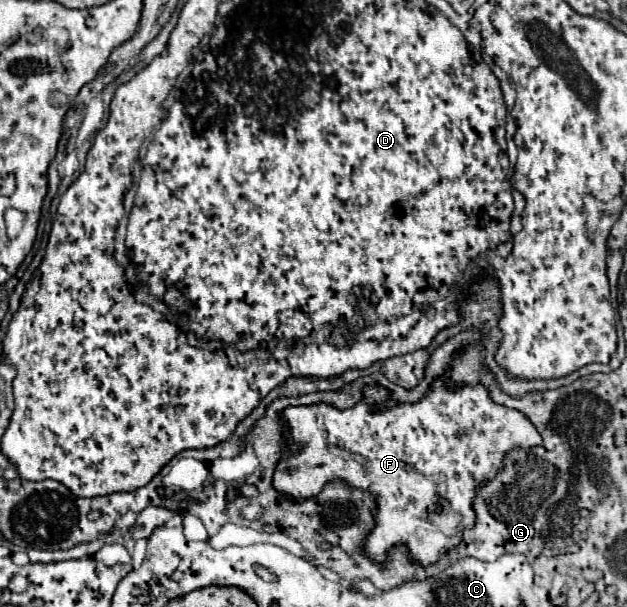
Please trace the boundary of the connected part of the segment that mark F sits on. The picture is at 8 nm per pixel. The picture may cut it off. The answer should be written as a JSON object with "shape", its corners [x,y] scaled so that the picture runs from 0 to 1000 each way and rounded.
{"shape":[[[694,621],[678,654],[662,664],[630,664],[620,674],[611,674],[611,664],[624,654],[624,644],[604,631],[585,634],[579,641],[576,661],[557,674],[541,674],[528,664],[502,667],[474,667],[455,671],[445,680],[448,700],[458,703],[451,717],[455,736],[477,740],[477,746],[451,746],[448,759],[439,766],[435,806],[448,809],[458,822],[483,829],[509,815],[525,792],[553,792],[557,802],[595,812],[601,825],[598,839],[598,868],[589,875],[579,911],[614,931],[620,924],[620,908],[630,898],[646,898],[652,904],[652,921],[671,934],[697,928],[710,908],[732,901],[742,871],[758,868],[758,839],[754,825],[761,822],[761,806],[770,796],[793,786],[802,773],[809,746],[821,736],[856,736],[866,730],[863,713],[831,677],[793,667],[770,631],[713,638],[707,621]]]}

